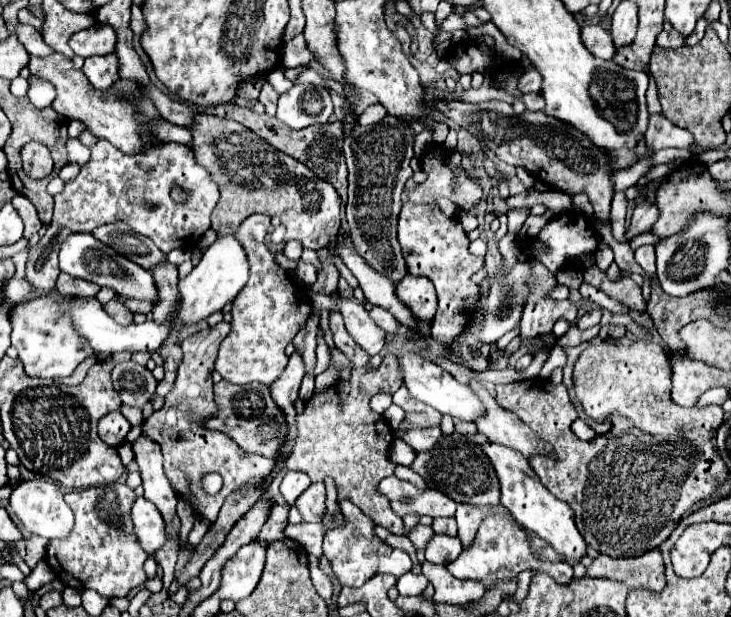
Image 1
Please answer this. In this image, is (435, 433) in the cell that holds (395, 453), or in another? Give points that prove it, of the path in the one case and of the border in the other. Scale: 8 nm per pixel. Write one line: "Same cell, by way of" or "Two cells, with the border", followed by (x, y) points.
Two cells, with the border (401, 435), (402, 439), (406, 440), (407, 444), (409, 444), (409, 446), (412, 446), (418, 453)

